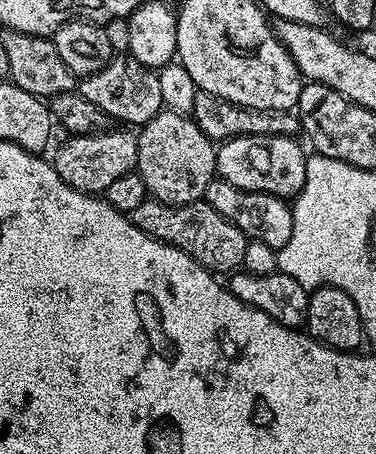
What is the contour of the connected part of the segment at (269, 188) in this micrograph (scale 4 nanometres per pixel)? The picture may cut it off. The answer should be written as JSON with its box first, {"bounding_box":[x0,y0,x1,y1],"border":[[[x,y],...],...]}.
{"bounding_box":[217,134,307,201],"border":[[[247,134],[220,141],[217,149],[217,176],[259,194],[275,194],[280,200],[292,201],[303,190],[307,175],[307,152],[301,149],[300,139],[291,136]]]}

